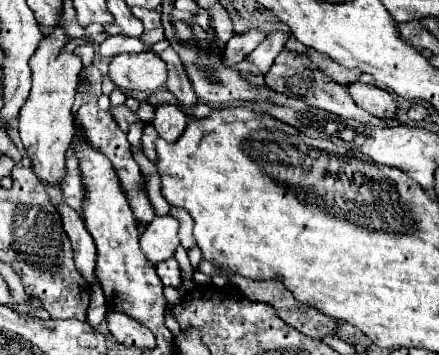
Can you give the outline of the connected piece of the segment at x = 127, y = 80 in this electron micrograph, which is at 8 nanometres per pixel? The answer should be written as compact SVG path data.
M151 51L115 55L109 63L109 77L121 89L153 93L167 81L167 65Z

